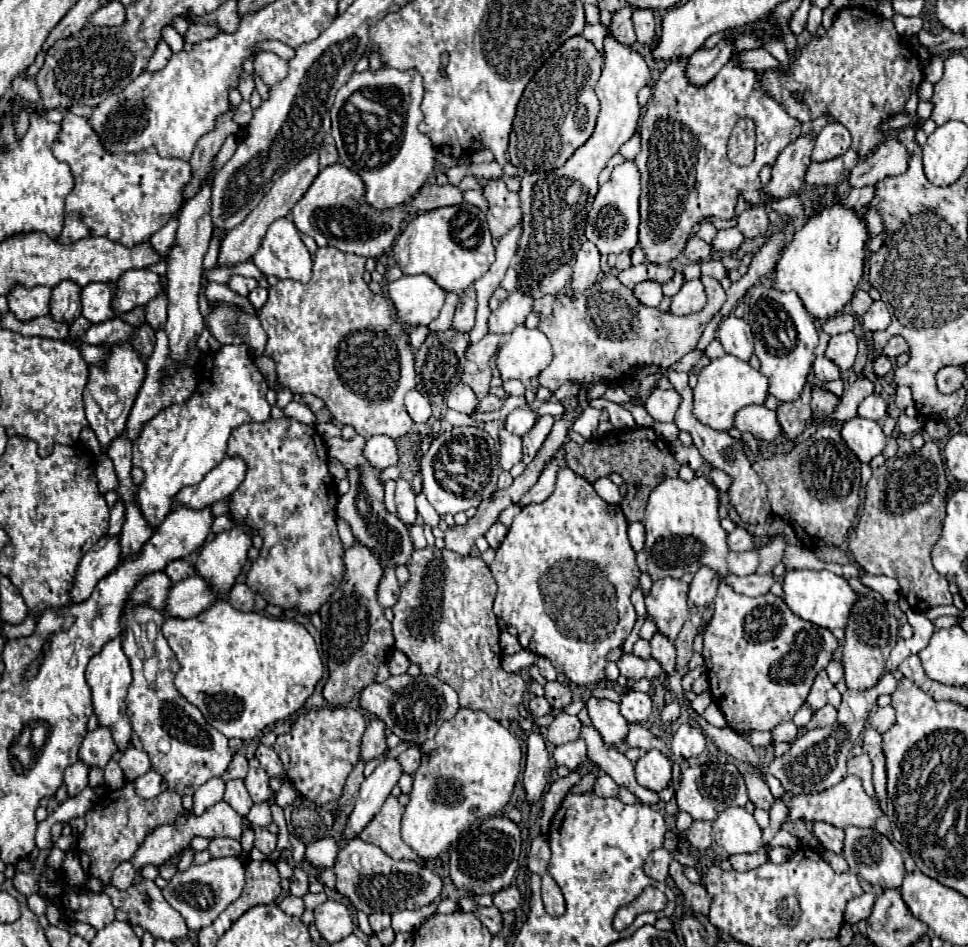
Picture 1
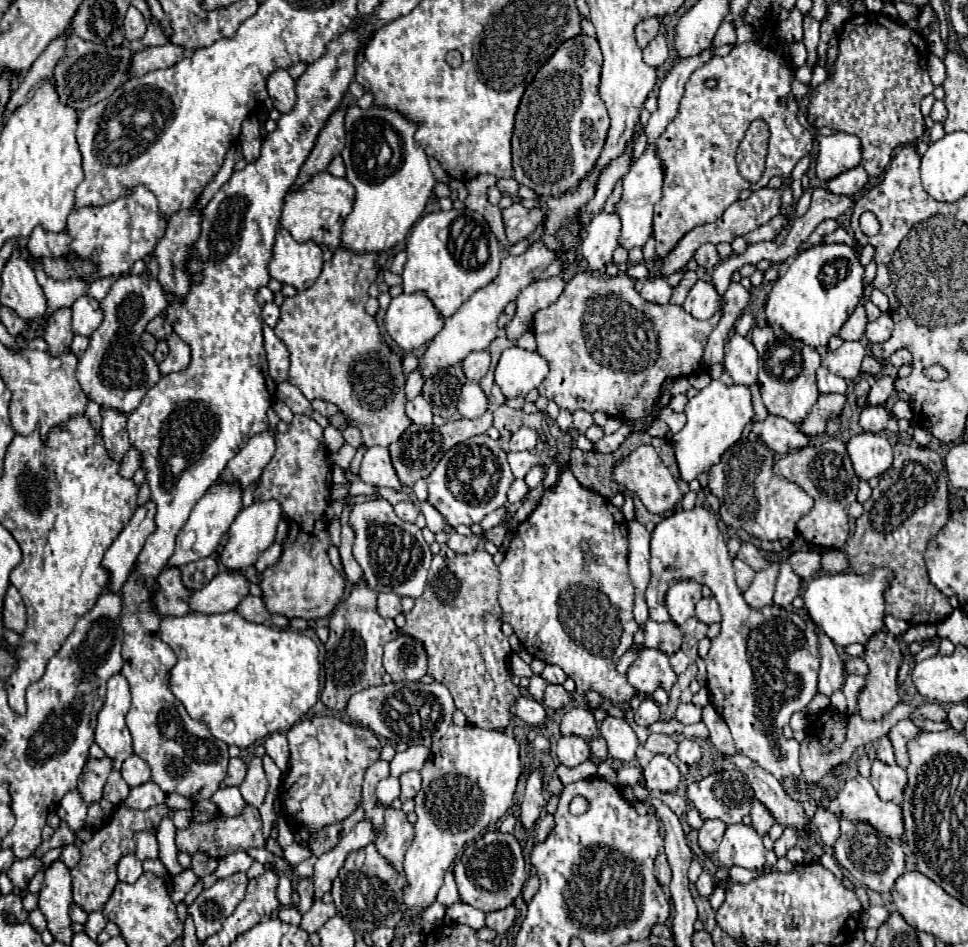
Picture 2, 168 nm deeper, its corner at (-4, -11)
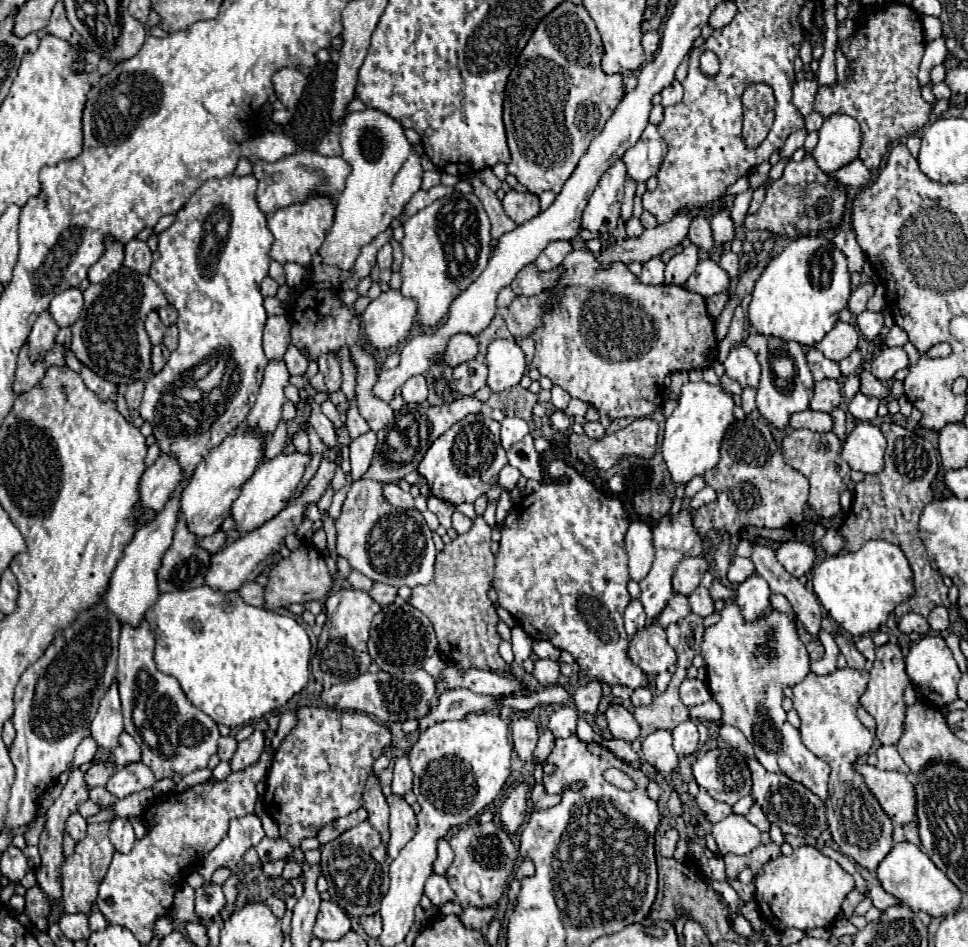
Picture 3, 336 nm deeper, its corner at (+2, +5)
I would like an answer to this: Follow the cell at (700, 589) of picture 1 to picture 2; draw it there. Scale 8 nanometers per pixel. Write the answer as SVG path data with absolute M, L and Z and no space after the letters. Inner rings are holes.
M714 596L702 598L696 604L696 618L704 624L712 624L712 622L720 622L720 606L716 602Z

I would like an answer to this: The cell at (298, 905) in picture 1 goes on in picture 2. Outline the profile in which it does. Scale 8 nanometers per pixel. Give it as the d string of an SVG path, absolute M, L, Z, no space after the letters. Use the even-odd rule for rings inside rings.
M282 906L280 912L278 912L278 918L280 918L282 922L288 922L288 924L300 924L302 914L298 912L296 906Z

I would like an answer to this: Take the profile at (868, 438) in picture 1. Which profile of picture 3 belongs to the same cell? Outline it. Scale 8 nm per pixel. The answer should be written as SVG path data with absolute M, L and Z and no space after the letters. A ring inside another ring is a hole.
M860 422L848 434L848 440L842 448L842 458L852 470L860 470L864 474L878 474L884 468L884 450L886 438L878 430L878 426L870 422Z

